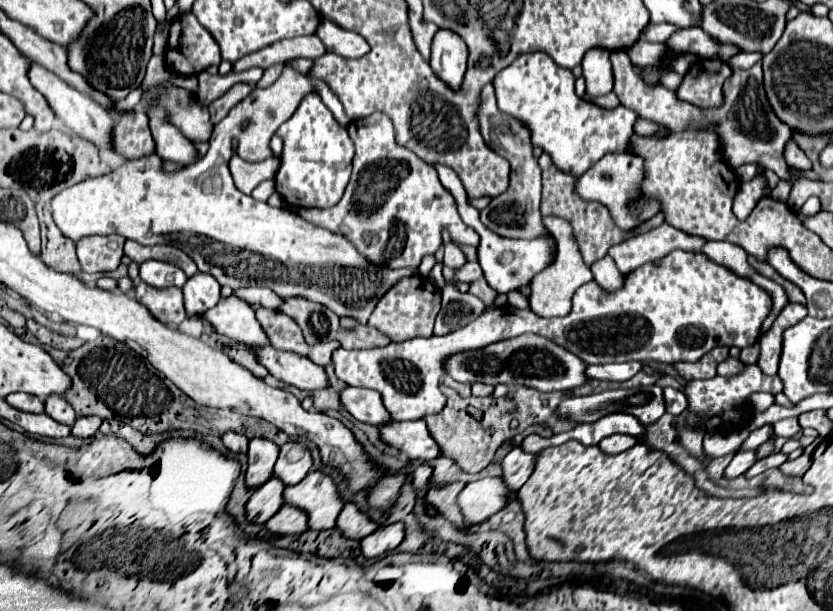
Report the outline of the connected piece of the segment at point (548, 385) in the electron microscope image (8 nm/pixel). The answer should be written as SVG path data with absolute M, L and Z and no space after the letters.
M537 334L507 338L483 350L469 350L467 354L455 354L447 360L447 374L457 382L483 382L483 384L509 384L509 386L519 384L535 388L539 392L573 390L577 386L583 386L589 380L585 370L587 364L581 358Z

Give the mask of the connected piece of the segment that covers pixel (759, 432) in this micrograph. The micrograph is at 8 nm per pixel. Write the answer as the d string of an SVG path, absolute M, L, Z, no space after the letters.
M765 424L765 426L753 430L753 432L749 434L749 438L743 442L741 448L757 448L757 446L769 442L771 436L773 436L773 424Z

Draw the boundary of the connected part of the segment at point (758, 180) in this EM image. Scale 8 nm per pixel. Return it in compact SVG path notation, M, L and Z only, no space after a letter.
M763 172L757 174L753 180L741 181L737 193L734 197L733 214L737 218L745 218L751 214L751 210L755 208L755 204L761 200L763 196L763 186L765 186L765 176Z

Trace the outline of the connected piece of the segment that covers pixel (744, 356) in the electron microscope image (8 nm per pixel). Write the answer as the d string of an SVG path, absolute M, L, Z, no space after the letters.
M755 343L751 346L743 348L739 359L744 364L756 364L759 358L759 344Z

